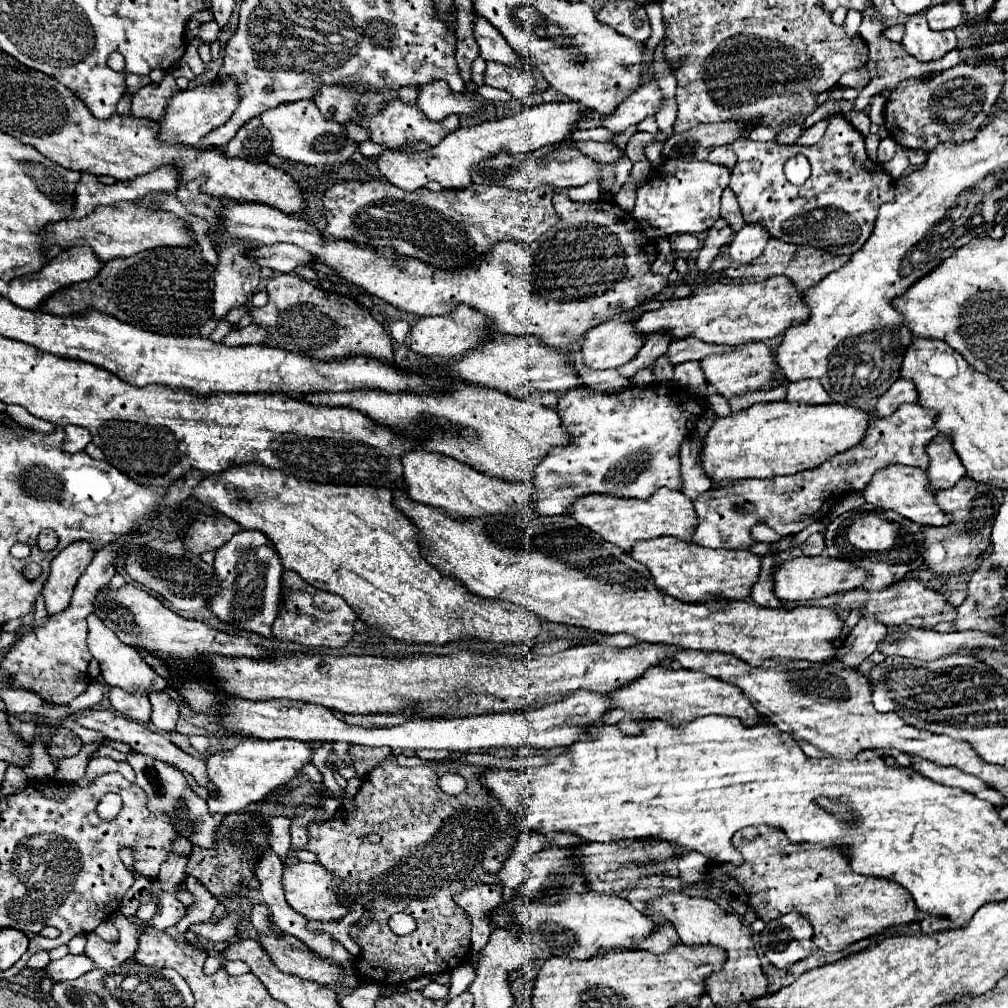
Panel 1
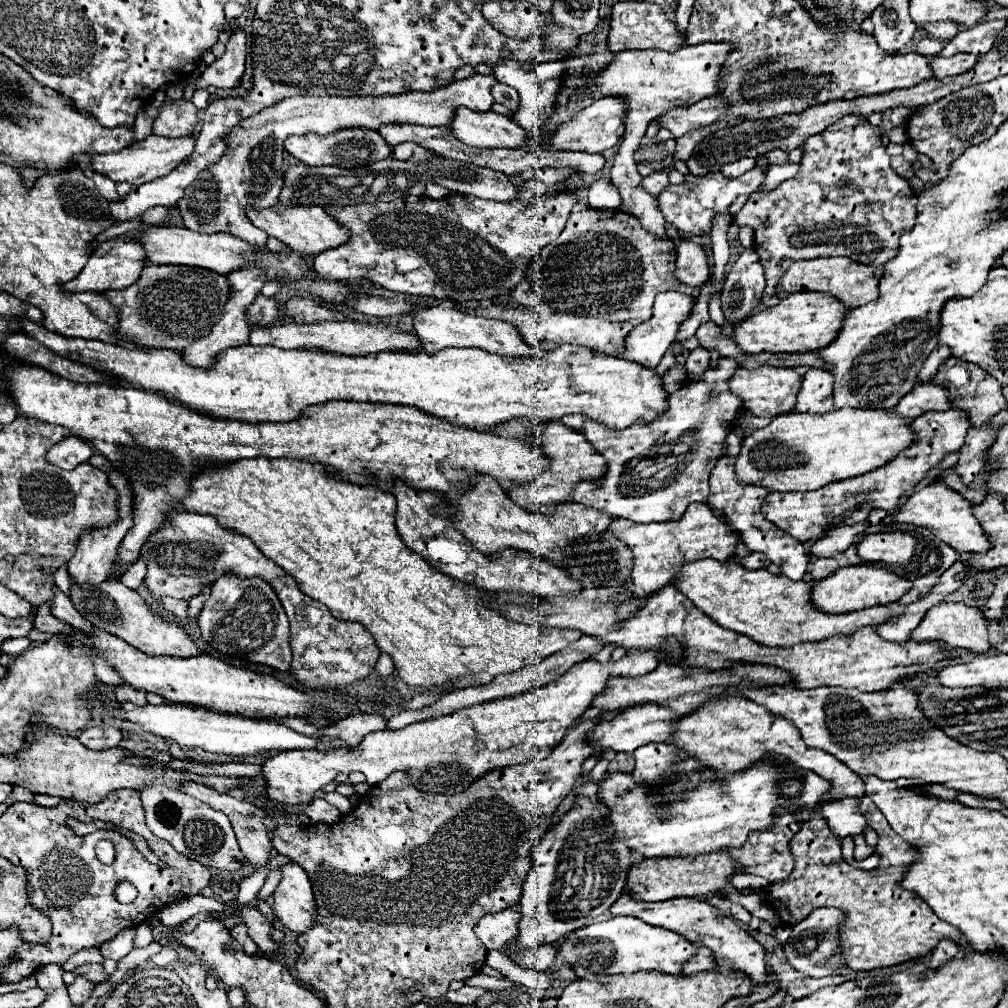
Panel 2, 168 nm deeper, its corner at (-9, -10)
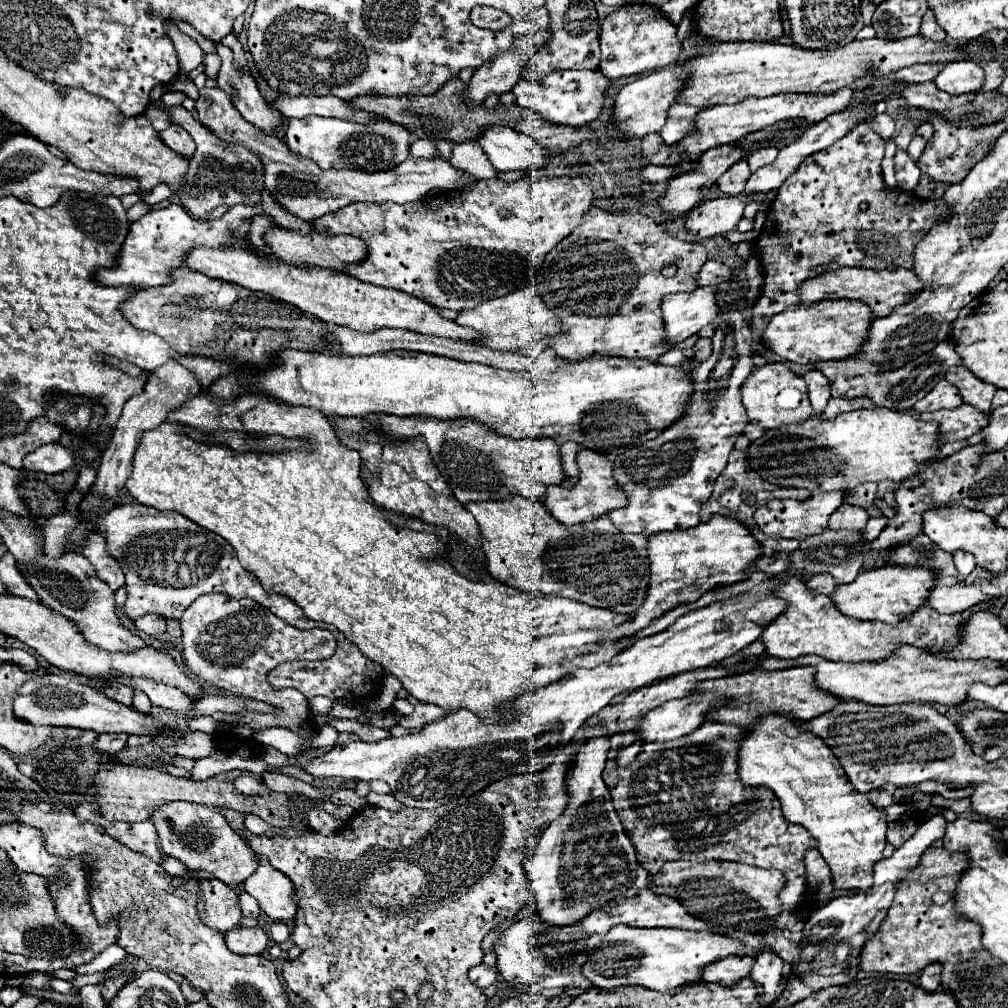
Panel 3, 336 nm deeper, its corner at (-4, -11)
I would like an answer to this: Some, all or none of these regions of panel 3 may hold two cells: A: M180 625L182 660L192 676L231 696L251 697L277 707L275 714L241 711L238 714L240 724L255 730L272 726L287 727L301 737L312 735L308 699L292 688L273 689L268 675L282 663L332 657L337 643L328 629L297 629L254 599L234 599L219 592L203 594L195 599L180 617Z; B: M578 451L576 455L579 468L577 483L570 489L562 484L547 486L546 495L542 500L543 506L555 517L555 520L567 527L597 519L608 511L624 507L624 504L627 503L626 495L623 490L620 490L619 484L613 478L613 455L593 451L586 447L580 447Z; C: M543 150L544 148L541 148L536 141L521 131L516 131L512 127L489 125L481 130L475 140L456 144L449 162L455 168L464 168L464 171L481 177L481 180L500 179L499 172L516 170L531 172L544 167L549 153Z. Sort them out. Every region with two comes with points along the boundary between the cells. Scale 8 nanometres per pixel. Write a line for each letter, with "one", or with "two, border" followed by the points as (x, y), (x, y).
A: one
B: one
C: two, border (475, 140), (477, 146), (498, 172)

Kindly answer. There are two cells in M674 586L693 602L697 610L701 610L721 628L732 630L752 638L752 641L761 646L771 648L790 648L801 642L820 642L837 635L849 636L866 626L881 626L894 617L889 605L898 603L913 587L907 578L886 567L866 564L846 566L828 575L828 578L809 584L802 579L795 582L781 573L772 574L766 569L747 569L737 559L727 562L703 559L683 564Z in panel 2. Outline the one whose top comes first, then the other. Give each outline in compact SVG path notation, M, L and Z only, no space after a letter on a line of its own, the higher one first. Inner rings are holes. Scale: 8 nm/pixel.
M703 559L683 564L674 586L721 628L771 648L790 648L801 642L849 636L866 626L881 626L894 617L889 605L846 614L822 612L812 605L813 584L802 579L795 582L784 574L772 574L766 569L750 570L737 559L727 562Z
M866 564L851 565L839 568L834 574L828 575L828 578L819 579L813 583L812 605L829 614L846 614L873 606L898 603L912 587L911 581L886 567Z

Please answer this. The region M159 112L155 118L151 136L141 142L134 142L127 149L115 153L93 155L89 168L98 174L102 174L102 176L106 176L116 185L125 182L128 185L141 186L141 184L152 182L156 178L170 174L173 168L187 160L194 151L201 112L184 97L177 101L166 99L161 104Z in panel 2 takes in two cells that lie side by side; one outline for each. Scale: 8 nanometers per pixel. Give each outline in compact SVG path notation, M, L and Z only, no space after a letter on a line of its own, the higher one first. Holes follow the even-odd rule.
M184 97L177 101L166 99L153 124L153 134L165 138L182 138L196 135L201 112Z
M151 134L141 142L134 142L127 149L119 150L115 153L106 153L93 155L90 161L91 170L106 176L115 182L116 185L125 182L132 186L141 186L170 174L173 168L176 168L188 159L196 145L196 135L183 136L182 138L165 138Z

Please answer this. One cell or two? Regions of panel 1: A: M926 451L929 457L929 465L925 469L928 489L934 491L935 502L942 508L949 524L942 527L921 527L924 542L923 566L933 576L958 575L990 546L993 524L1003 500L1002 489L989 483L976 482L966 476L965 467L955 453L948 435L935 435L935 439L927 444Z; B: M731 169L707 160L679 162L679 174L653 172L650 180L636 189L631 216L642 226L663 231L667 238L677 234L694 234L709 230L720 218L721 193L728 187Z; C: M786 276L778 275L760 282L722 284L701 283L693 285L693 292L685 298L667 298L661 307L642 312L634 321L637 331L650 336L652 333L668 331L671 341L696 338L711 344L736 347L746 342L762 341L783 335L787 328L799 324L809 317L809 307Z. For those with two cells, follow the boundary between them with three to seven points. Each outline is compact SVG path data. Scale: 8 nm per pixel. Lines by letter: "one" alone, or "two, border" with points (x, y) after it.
A: two, border (965, 475), (951, 487), (934, 491)
B: one
C: one

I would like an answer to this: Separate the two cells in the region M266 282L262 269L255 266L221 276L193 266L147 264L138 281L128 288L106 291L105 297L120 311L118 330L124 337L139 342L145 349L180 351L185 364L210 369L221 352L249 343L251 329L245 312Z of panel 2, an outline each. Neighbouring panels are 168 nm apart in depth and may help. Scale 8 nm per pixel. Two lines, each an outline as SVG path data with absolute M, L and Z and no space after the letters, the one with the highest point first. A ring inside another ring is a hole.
M147 264L140 279L121 290L106 291L105 297L120 311L118 330L124 337L139 342L145 349L182 351L192 342L208 336L223 315L224 306L231 295L231 286L225 276L212 270L183 265Z
M255 266L228 273L225 278L228 279L229 286L231 286L231 295L224 306L223 315L221 315L219 322L213 326L208 336L195 340L192 345L186 346L180 351L185 364L194 368L210 369L211 366L214 366L221 352L249 343L251 329L245 312L251 306L251 302L254 302L254 298L257 298L257 294L260 293L267 280L265 280L262 269Z

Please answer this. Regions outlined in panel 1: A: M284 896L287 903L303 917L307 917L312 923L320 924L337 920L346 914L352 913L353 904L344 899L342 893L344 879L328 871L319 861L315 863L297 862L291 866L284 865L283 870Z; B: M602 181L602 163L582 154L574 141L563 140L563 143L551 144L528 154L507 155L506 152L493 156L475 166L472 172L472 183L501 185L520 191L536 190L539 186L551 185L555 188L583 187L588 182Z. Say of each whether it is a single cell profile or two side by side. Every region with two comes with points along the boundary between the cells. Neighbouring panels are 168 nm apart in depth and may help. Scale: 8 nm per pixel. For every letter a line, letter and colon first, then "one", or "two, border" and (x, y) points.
A: one
B: one

